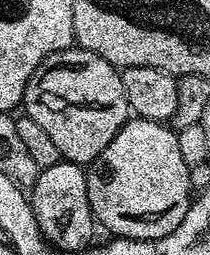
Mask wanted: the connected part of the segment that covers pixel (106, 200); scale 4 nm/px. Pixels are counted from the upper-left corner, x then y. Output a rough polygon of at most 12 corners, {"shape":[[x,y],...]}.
{"shape":[[128,118],[86,172],[96,224],[173,233],[193,202],[178,134]]}

